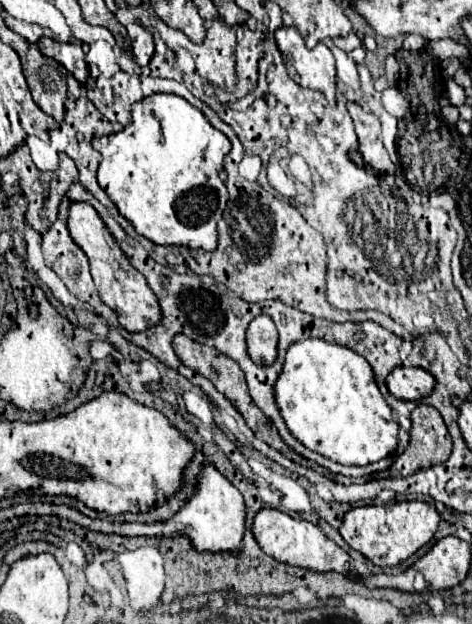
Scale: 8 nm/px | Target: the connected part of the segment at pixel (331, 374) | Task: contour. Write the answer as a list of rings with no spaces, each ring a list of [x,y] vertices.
[[[313,337],[293,343],[287,349],[283,369],[275,379],[273,393],[275,393],[275,403],[279,407],[279,413],[289,433],[299,443],[303,443],[307,449],[331,461],[337,461],[341,465],[375,463],[391,455],[395,451],[395,445],[399,443],[399,437],[397,437],[399,425],[393,421],[391,409],[385,403],[383,395],[379,393],[371,365],[349,347],[327,343],[323,339],[313,339]]]

